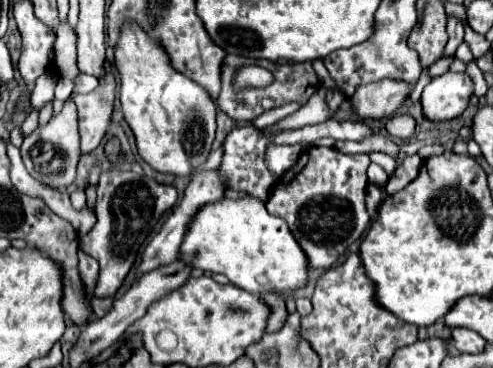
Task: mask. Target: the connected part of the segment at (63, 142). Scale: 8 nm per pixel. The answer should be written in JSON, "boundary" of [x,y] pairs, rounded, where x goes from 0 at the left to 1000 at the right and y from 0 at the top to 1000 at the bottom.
{"boundary":[[[150,258],[134,269],[130,296],[118,313],[110,313],[93,340],[77,340],[61,367],[49,372],[41,416],[53,465],[85,503],[122,514],[150,497],[154,448],[162,432],[162,361],[158,361],[158,307],[150,285]]]}

